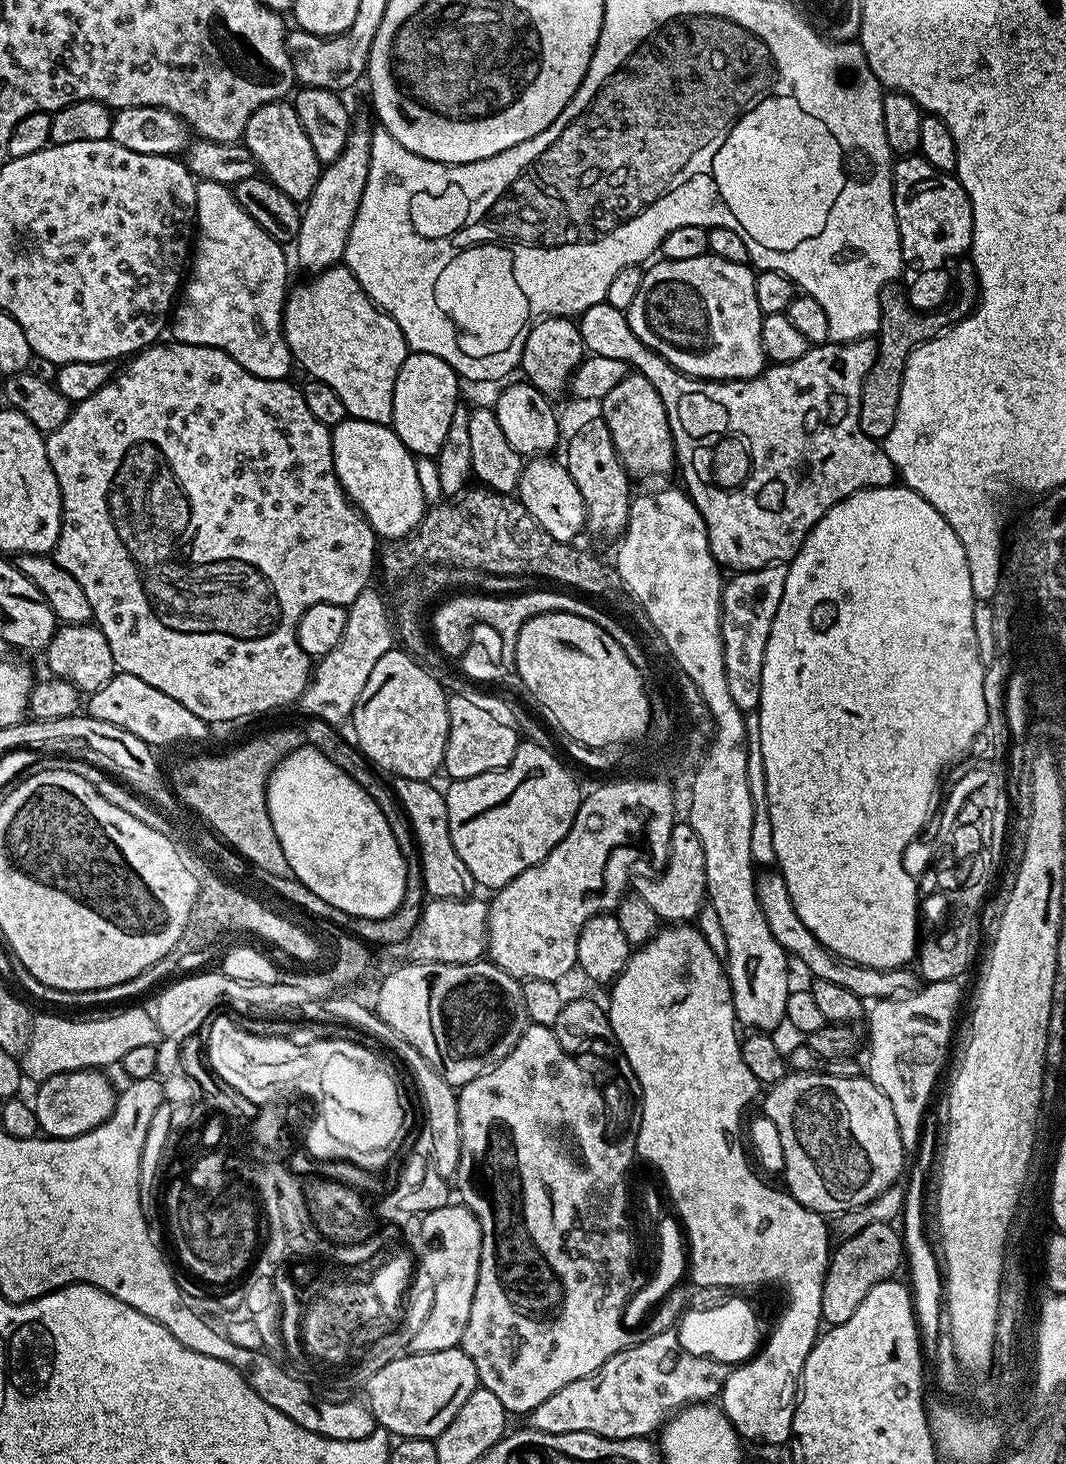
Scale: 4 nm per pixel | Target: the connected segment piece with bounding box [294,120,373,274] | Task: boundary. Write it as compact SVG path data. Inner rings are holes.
M360 120L348 130L346 144L338 158L323 165L318 182L303 205L300 214L298 234L294 241L296 260L308 274L323 272L325 268L339 265L344 259L346 242L358 214L362 190L366 190L366 174L370 168L370 142L372 141L371 123Z

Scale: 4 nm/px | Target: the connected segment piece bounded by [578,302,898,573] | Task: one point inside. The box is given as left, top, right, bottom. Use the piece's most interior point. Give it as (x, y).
(764, 459)

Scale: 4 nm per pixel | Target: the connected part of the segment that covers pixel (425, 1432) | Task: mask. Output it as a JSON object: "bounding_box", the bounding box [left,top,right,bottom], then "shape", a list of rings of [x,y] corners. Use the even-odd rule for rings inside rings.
{"bounding_box":[366,1348,477,1440],"shape":[[[463,1348],[438,1350],[434,1354],[414,1352],[383,1366],[367,1381],[366,1403],[377,1425],[393,1437],[435,1440],[450,1426],[454,1414],[462,1410],[462,1402],[470,1398],[477,1386],[474,1362],[470,1362]]]}

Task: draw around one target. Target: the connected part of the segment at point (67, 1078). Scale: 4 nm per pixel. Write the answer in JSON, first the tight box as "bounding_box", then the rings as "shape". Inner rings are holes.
{"bounding_box":[32,1069,118,1139],"shape":[[[99,1069],[66,1071],[41,1081],[36,1098],[32,1100],[40,1132],[51,1139],[68,1139],[81,1136],[98,1127],[112,1116],[118,1094],[111,1081]]]}

